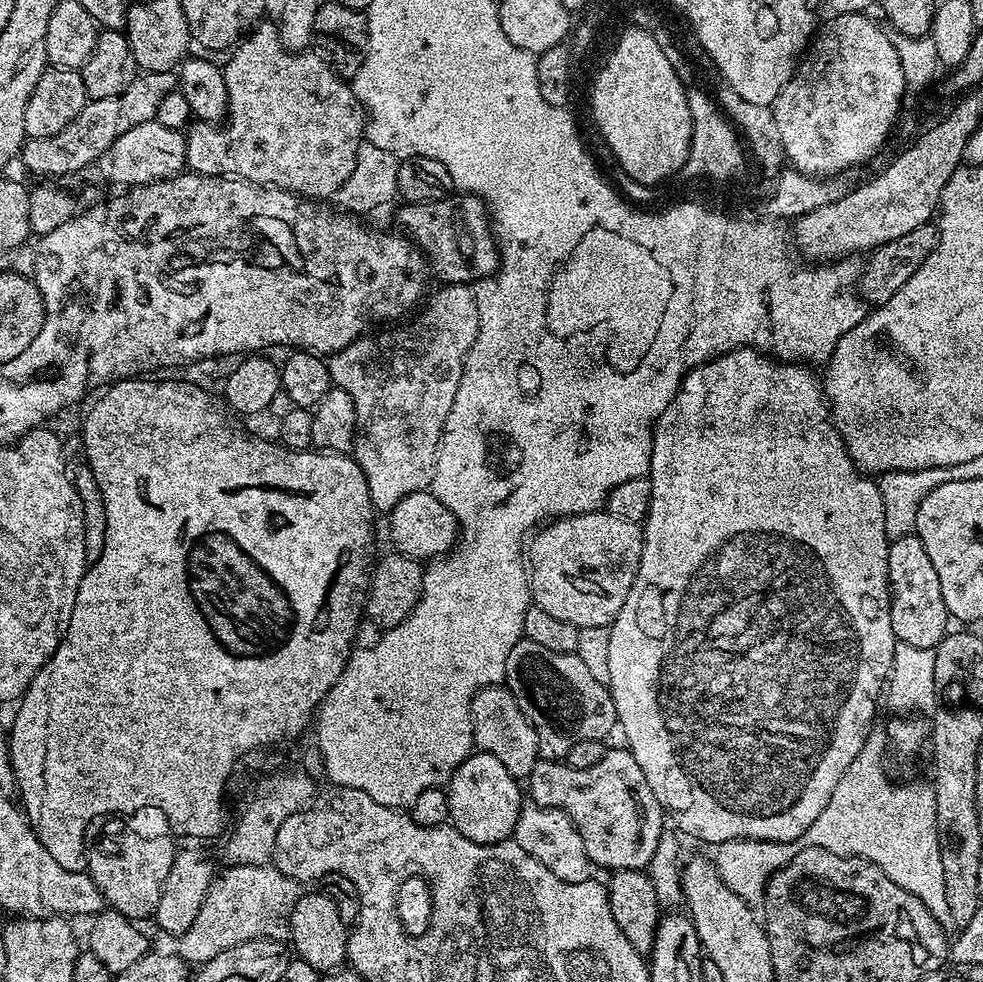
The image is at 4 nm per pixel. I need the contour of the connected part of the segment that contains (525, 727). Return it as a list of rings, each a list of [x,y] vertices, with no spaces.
[[[485,686],[472,699],[472,739],[479,751],[494,754],[494,758],[517,778],[528,777],[541,759],[538,734],[526,714],[522,714],[522,706],[514,702],[514,694],[510,694],[507,686]]]

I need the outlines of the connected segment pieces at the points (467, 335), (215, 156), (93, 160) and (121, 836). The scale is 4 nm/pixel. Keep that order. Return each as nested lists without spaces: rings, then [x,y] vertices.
[[[467,284],[440,286],[432,296],[428,312],[419,312],[404,322],[409,324],[401,323],[399,326],[389,327],[392,328],[389,332],[378,333],[373,344],[351,344],[340,352],[332,353],[327,361],[333,385],[346,390],[346,394],[354,398],[354,459],[366,478],[372,507],[381,514],[391,512],[394,506],[398,506],[398,502],[402,502],[402,498],[406,498],[406,494],[423,492],[431,485],[440,435],[454,406],[454,394],[458,394],[458,386],[462,382],[464,359],[478,334],[476,294]]]
[[[260,22],[255,25],[254,33],[256,32],[256,37],[249,44],[241,43],[231,53],[231,56],[233,55],[232,61],[229,64],[225,63],[223,65],[226,88],[228,90],[228,115],[226,117],[226,123],[223,126],[213,126],[208,122],[196,122],[187,129],[187,167],[198,176],[223,176],[233,180],[249,180],[252,184],[259,184],[270,188],[281,188],[283,192],[294,192],[297,196],[311,198],[317,202],[323,201],[323,196],[328,196],[328,198],[335,197],[336,191],[350,178],[356,165],[358,150],[362,141],[365,139],[365,110],[358,102],[356,95],[352,93],[351,83],[345,77],[338,75],[336,69],[332,67],[331,63],[323,55],[320,55],[321,57],[315,56],[315,51],[312,50],[305,50],[299,54],[288,51],[283,42],[280,41],[279,27],[275,23],[264,23]]]
[[[175,71],[146,72],[137,75],[136,81],[121,96],[89,100],[84,109],[54,138],[38,138],[28,140],[20,149],[19,163],[24,163],[36,176],[72,176],[83,168],[97,163],[126,130],[134,130],[134,126],[142,126],[142,122],[150,122],[158,114],[158,106],[171,92],[177,91],[178,76]]]
[[[116,832],[93,844],[91,841],[87,849],[86,871],[98,886],[105,905],[111,911],[122,914],[133,922],[144,922],[147,916],[148,919],[155,917],[162,888],[178,851],[178,844],[175,844],[177,841],[171,835],[168,836],[139,836],[136,832]]]

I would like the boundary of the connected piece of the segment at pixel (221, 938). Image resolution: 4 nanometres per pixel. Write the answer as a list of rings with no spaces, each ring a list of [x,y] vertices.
[[[229,865],[213,877],[193,925],[178,938],[177,953],[185,963],[199,966],[242,942],[283,941],[289,937],[289,918],[301,895],[301,883],[282,874],[275,865]]]

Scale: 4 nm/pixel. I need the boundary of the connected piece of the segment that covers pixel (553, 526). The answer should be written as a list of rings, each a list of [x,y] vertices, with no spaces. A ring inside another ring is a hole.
[[[604,510],[564,516],[543,525],[530,540],[530,587],[535,607],[546,610],[546,614],[561,622],[570,622],[575,628],[608,628],[622,610],[626,594],[630,594],[643,545],[642,532],[637,525],[614,518]]]

